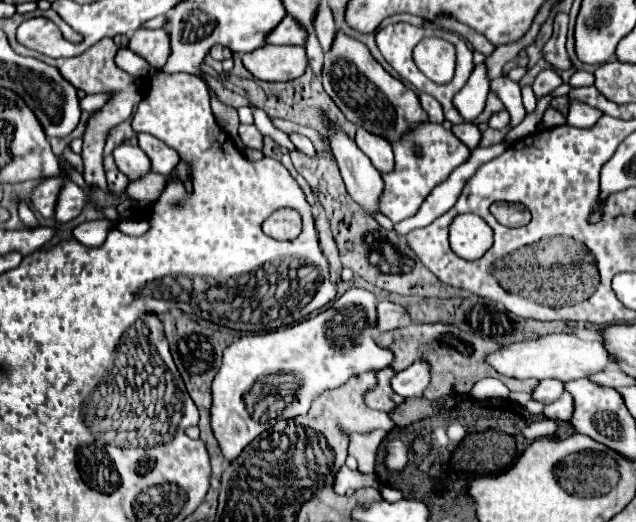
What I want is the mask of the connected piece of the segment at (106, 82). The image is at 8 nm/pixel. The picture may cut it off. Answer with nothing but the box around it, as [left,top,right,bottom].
[45,38,143,190]

